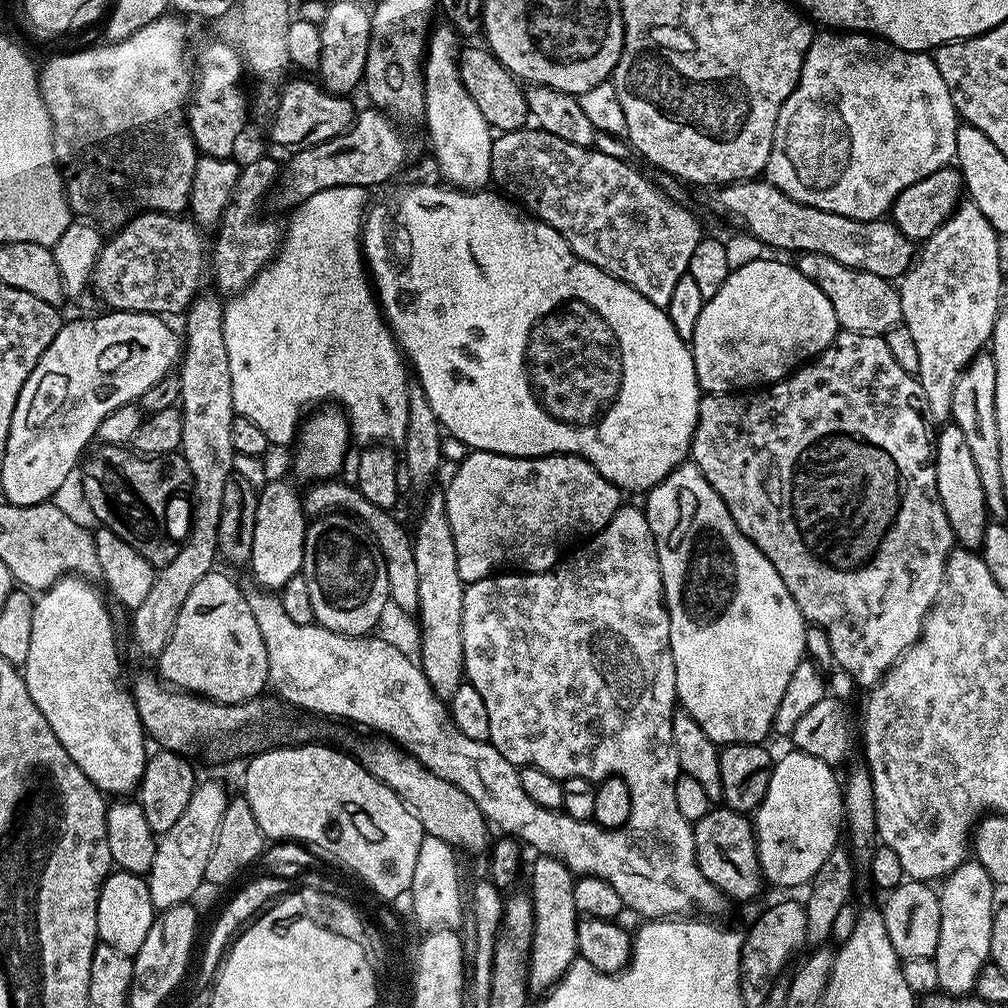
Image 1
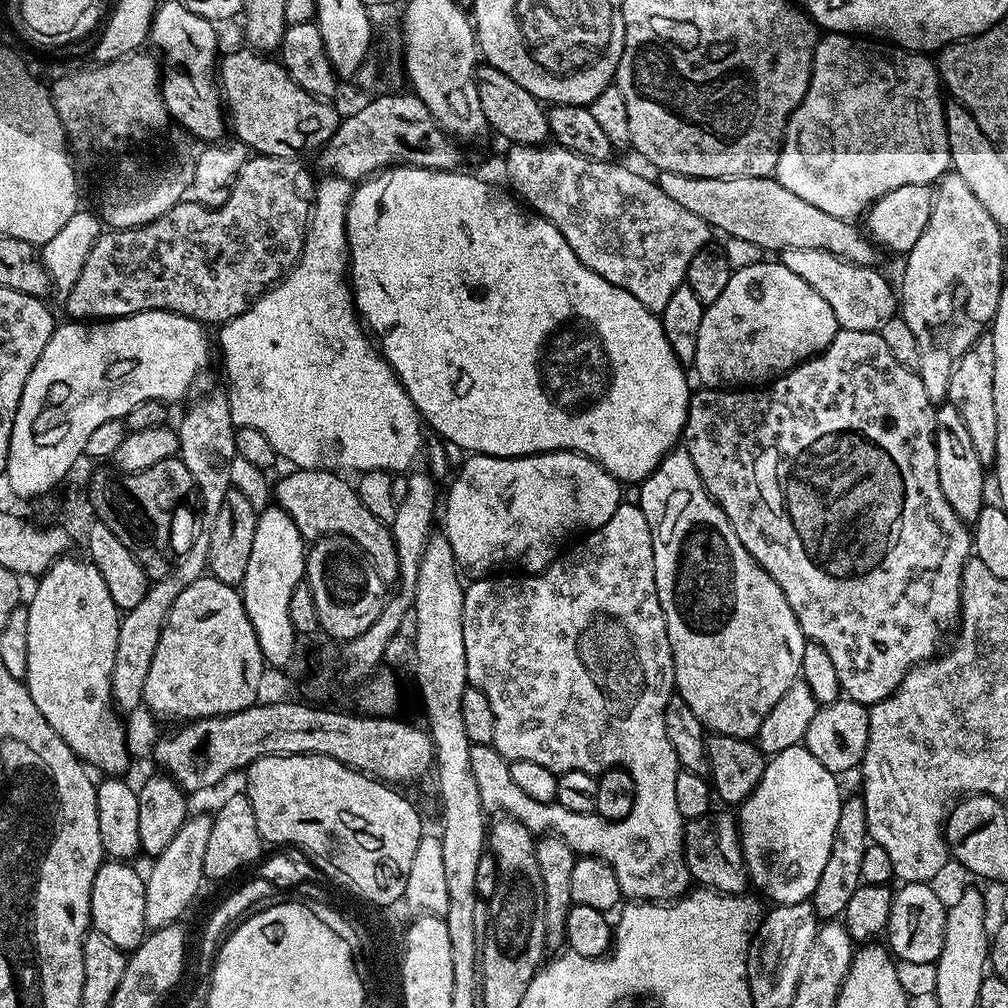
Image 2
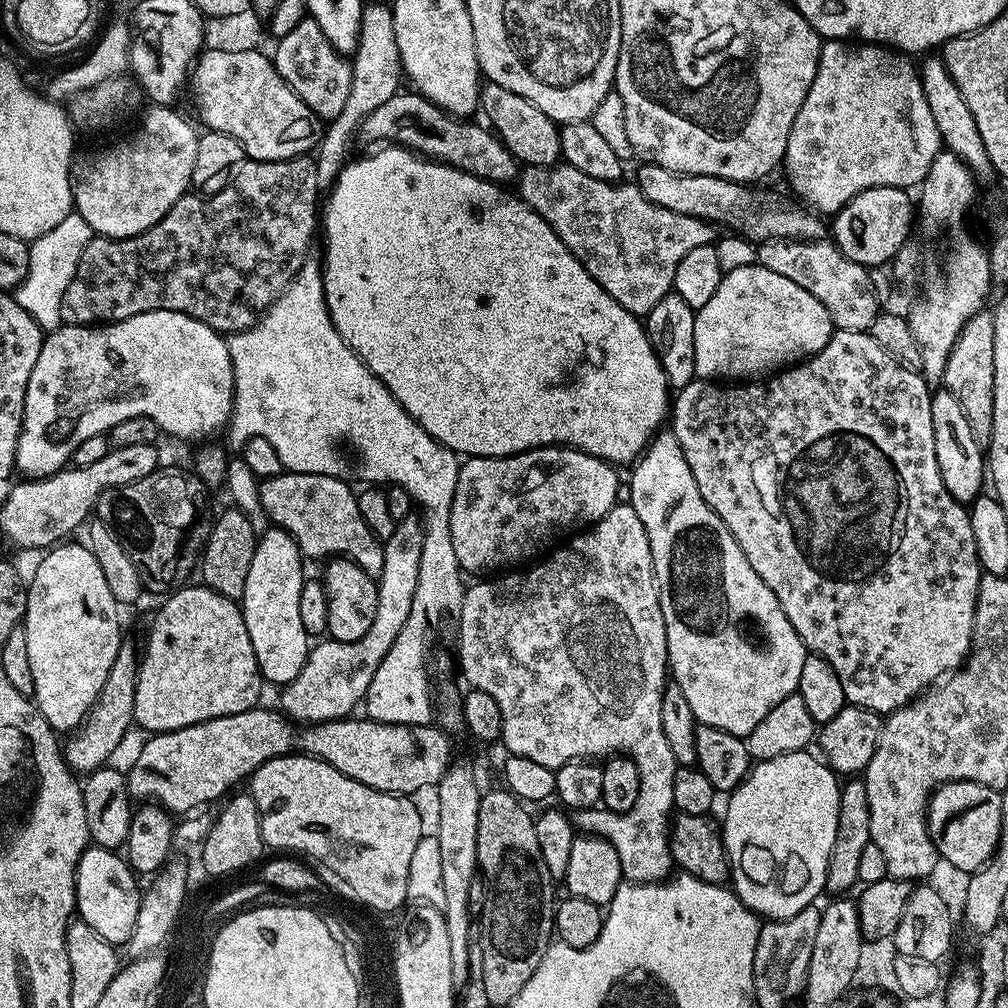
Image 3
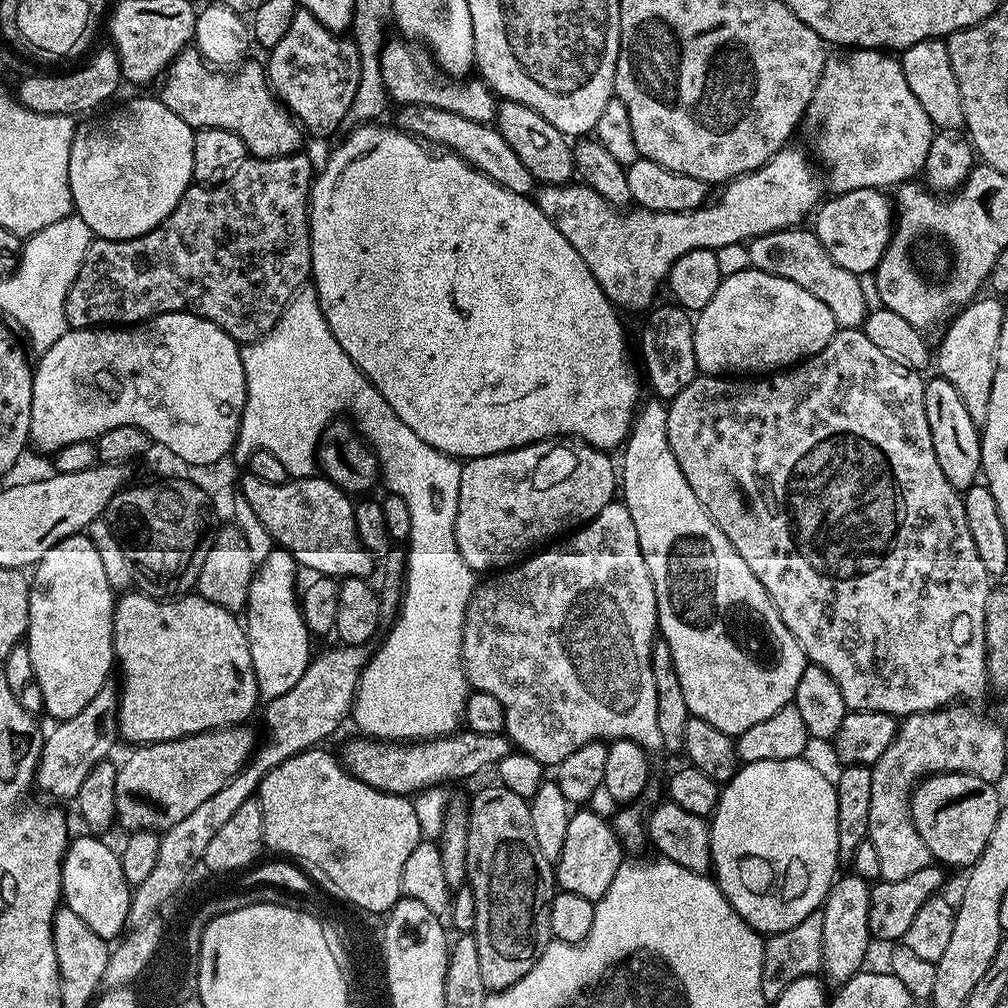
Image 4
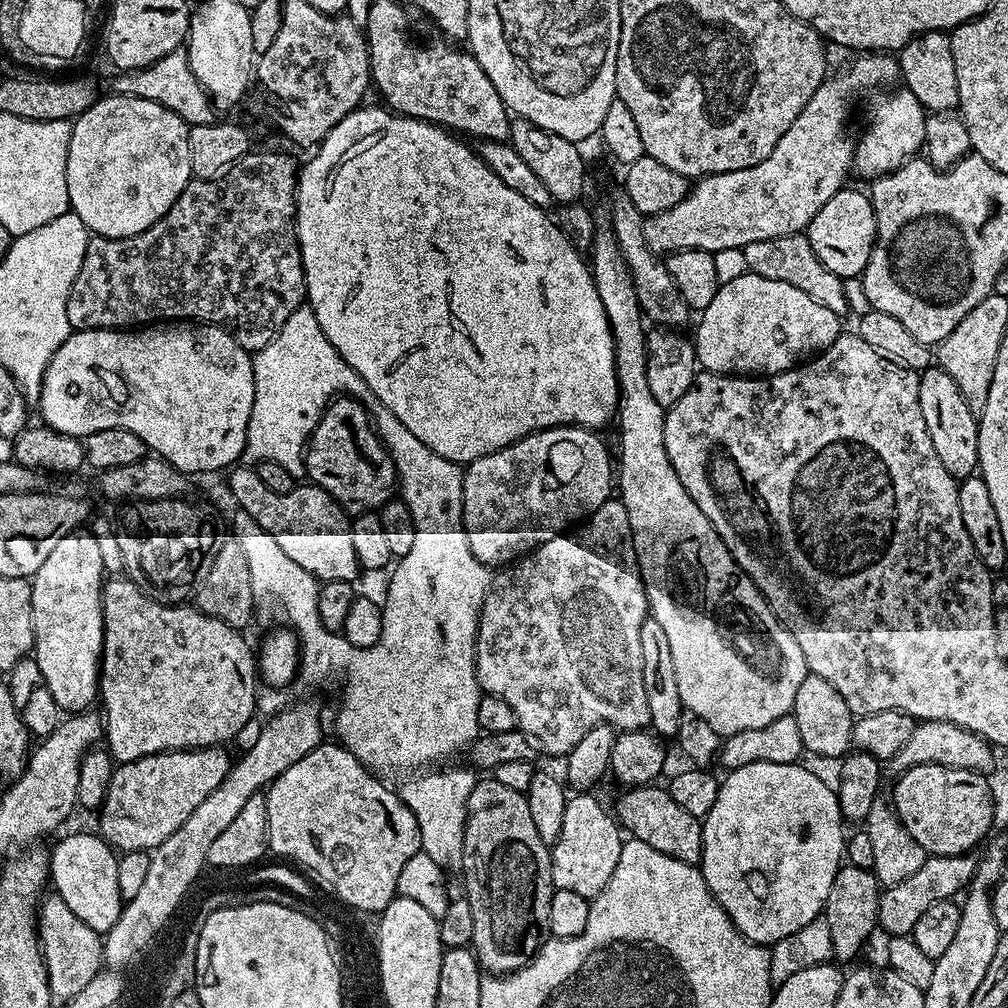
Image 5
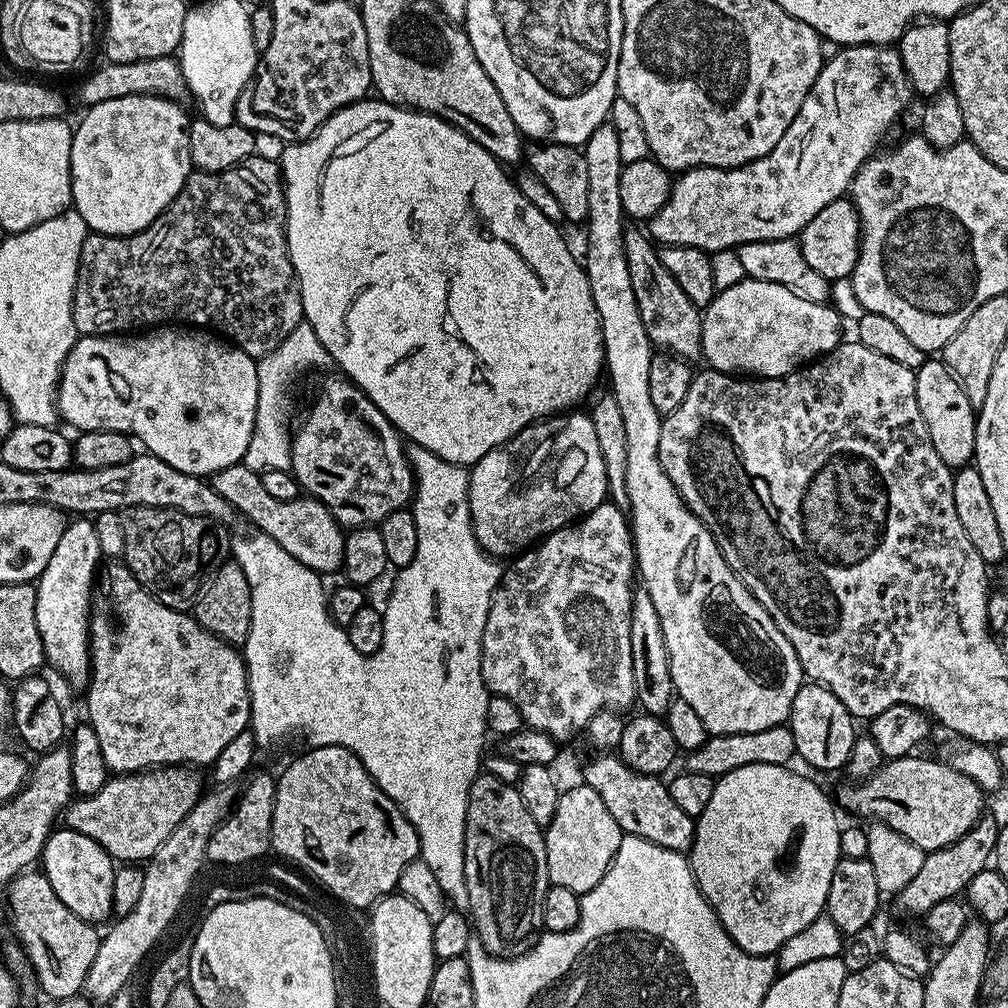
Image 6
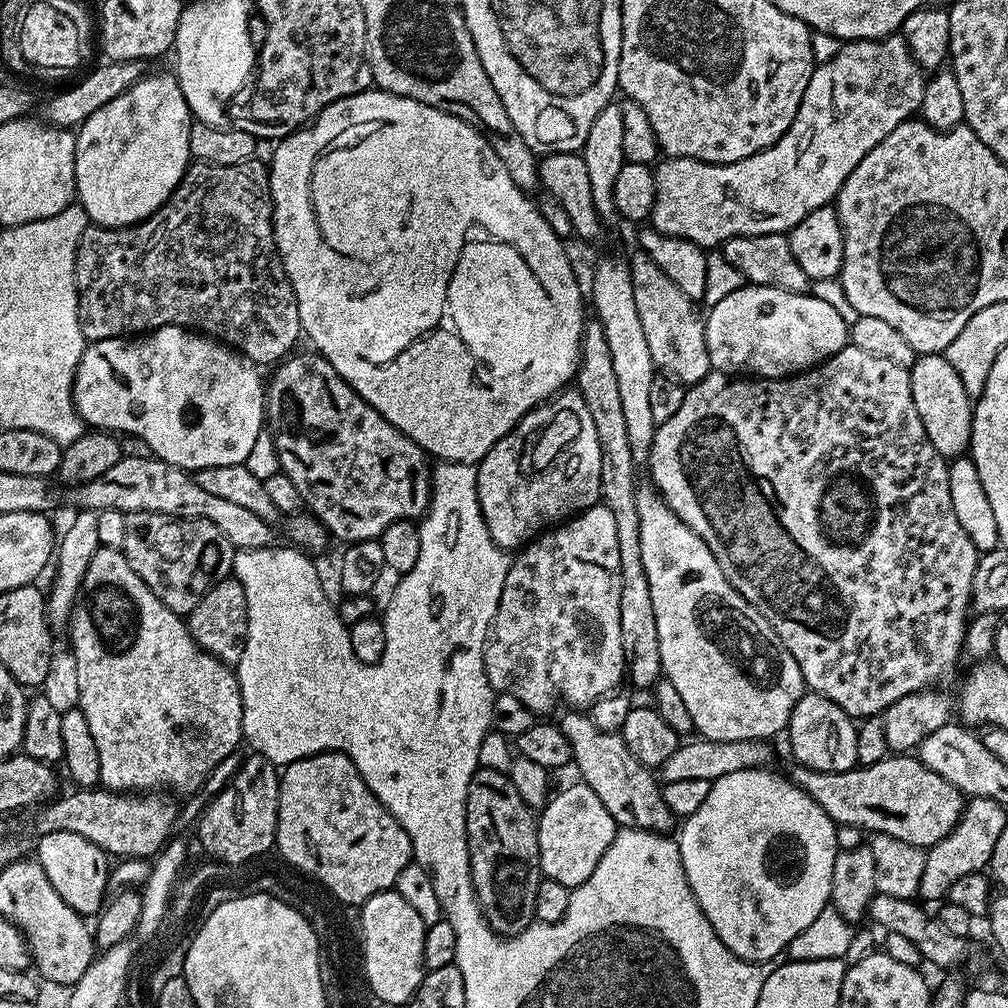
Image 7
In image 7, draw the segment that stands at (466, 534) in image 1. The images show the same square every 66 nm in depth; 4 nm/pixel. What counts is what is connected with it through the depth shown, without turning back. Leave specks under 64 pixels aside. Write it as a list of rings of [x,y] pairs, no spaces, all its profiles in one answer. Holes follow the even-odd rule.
[[[564,390],[553,396],[551,400],[546,400],[543,404],[536,405],[535,408],[530,409],[528,413],[512,427],[508,435],[497,442],[476,464],[478,502],[482,510],[482,518],[486,522],[486,530],[490,530],[490,538],[494,538],[494,542],[499,548],[513,550],[512,548],[517,547],[516,549],[519,549],[525,542],[539,537],[545,530],[551,529],[553,526],[559,525],[561,522],[584,512],[587,508],[593,508],[600,500],[601,470],[602,450],[598,446],[598,434],[594,431],[594,422],[590,418],[590,410],[586,410],[586,402],[581,398],[579,391]]]

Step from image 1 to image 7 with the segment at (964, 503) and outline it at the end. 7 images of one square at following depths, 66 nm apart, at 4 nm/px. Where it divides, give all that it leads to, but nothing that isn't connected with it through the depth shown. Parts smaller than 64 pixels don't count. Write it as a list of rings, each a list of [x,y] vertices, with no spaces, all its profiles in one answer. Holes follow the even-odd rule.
[[[942,354],[921,355],[910,369],[910,390],[914,394],[914,406],[918,409],[918,418],[922,418],[934,450],[938,450],[938,454],[945,458],[965,455],[972,443],[974,404],[966,394],[966,390],[962,390],[962,381],[958,378],[958,374],[954,374],[954,366],[950,366],[950,362],[946,362]]]

